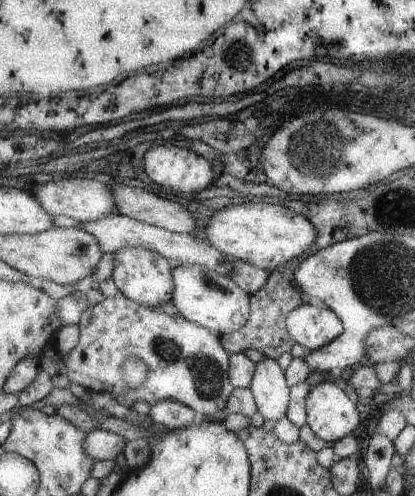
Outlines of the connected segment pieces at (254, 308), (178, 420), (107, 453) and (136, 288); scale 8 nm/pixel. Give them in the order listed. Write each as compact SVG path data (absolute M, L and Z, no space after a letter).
M280 268L273 269L266 278L263 288L255 294L249 295L249 314L245 324L239 330L220 335L221 346L230 353L241 353L243 350L257 350L262 355L277 360L281 354L290 352L295 340L287 332L285 318L290 310L299 306L305 297L301 294L297 285L285 278Z
M167 398L150 405L147 416L151 423L157 426L165 426L168 430L189 426L196 419L188 406Z
M93 429L85 433L83 450L91 460L114 460L122 452L126 440L114 432L103 429Z
M122 248L112 253L112 273L109 280L115 283L119 294L137 304L155 309L171 298L173 281L171 266L166 258L145 248Z

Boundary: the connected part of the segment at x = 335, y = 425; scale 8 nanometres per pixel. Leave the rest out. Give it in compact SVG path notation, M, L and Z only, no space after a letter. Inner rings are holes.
M324 381L311 387L305 398L306 423L317 438L335 442L345 434L352 434L359 424L359 412L345 392L331 381Z

